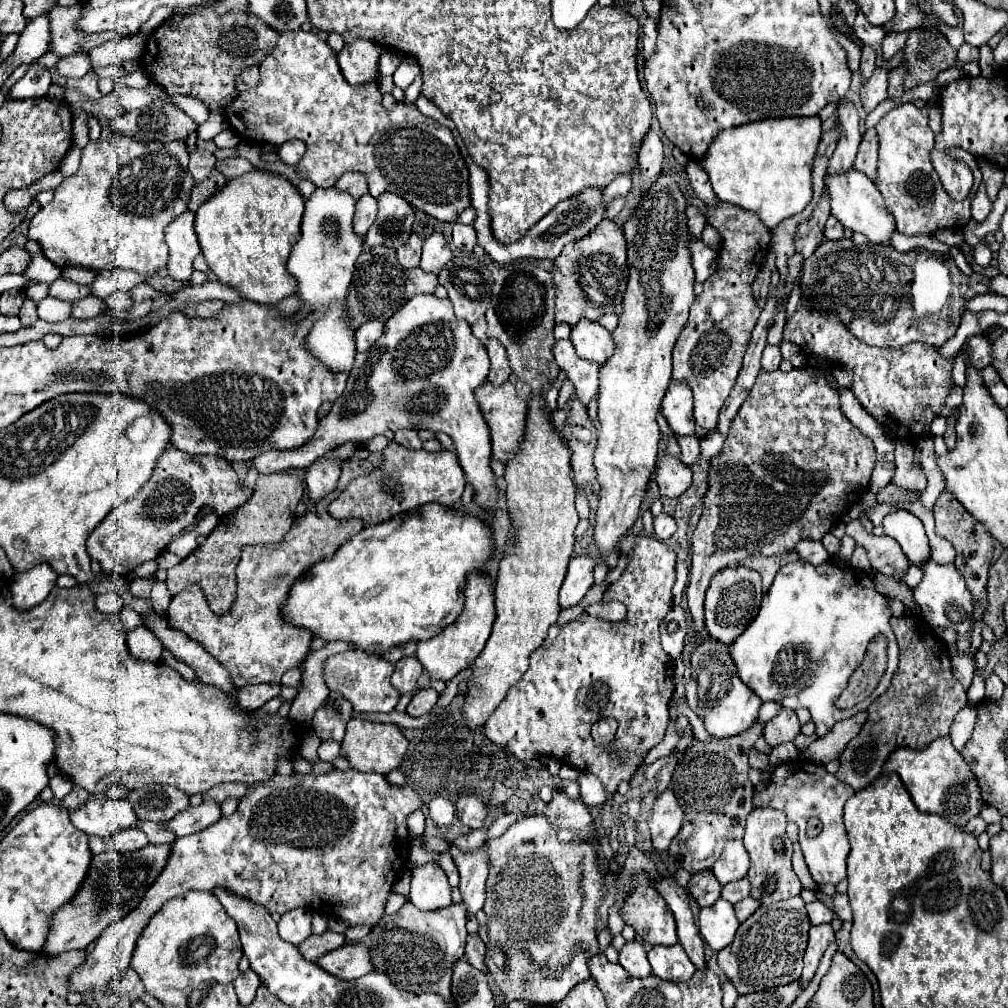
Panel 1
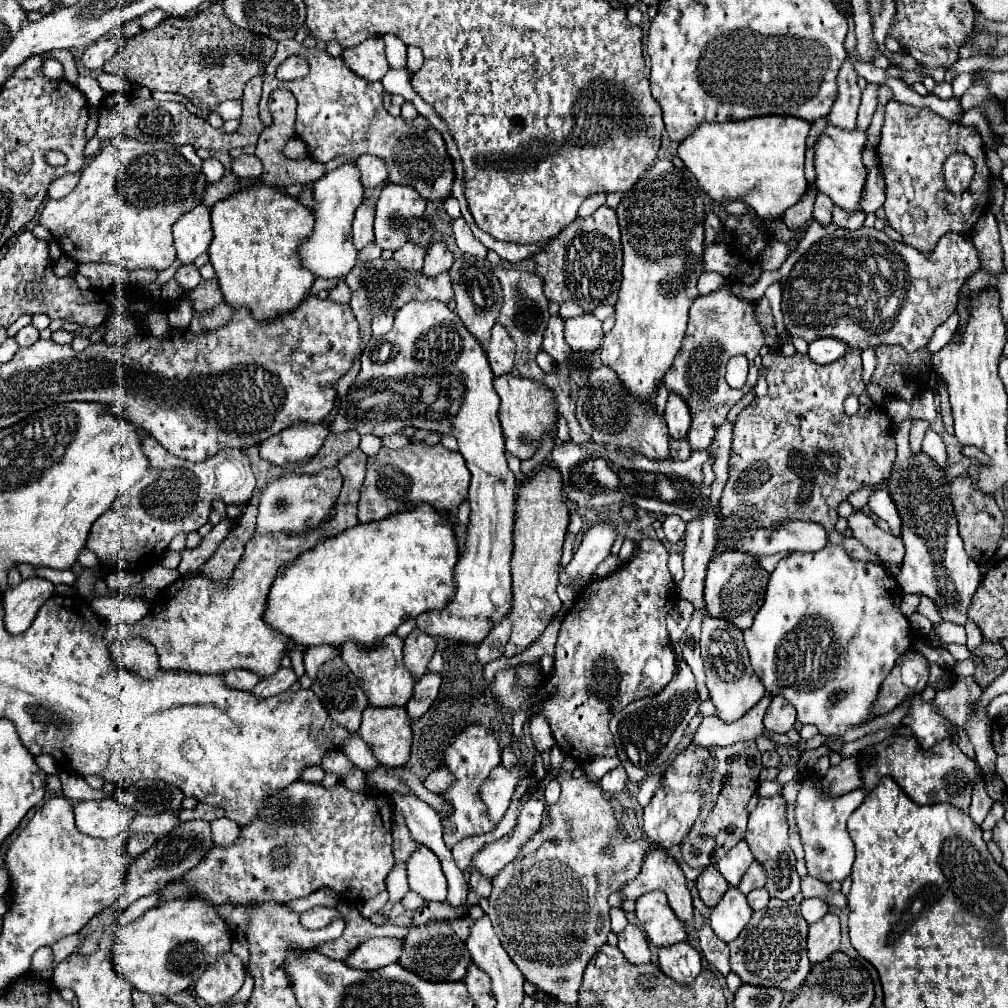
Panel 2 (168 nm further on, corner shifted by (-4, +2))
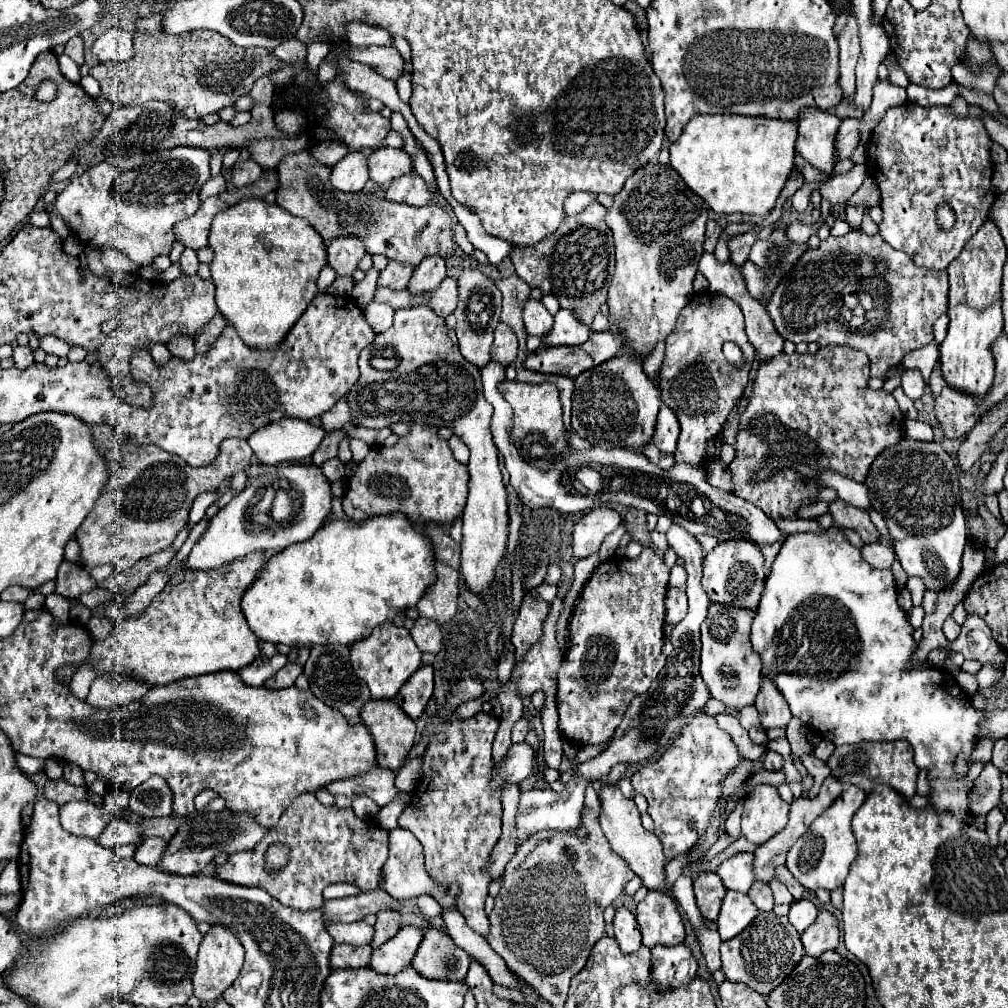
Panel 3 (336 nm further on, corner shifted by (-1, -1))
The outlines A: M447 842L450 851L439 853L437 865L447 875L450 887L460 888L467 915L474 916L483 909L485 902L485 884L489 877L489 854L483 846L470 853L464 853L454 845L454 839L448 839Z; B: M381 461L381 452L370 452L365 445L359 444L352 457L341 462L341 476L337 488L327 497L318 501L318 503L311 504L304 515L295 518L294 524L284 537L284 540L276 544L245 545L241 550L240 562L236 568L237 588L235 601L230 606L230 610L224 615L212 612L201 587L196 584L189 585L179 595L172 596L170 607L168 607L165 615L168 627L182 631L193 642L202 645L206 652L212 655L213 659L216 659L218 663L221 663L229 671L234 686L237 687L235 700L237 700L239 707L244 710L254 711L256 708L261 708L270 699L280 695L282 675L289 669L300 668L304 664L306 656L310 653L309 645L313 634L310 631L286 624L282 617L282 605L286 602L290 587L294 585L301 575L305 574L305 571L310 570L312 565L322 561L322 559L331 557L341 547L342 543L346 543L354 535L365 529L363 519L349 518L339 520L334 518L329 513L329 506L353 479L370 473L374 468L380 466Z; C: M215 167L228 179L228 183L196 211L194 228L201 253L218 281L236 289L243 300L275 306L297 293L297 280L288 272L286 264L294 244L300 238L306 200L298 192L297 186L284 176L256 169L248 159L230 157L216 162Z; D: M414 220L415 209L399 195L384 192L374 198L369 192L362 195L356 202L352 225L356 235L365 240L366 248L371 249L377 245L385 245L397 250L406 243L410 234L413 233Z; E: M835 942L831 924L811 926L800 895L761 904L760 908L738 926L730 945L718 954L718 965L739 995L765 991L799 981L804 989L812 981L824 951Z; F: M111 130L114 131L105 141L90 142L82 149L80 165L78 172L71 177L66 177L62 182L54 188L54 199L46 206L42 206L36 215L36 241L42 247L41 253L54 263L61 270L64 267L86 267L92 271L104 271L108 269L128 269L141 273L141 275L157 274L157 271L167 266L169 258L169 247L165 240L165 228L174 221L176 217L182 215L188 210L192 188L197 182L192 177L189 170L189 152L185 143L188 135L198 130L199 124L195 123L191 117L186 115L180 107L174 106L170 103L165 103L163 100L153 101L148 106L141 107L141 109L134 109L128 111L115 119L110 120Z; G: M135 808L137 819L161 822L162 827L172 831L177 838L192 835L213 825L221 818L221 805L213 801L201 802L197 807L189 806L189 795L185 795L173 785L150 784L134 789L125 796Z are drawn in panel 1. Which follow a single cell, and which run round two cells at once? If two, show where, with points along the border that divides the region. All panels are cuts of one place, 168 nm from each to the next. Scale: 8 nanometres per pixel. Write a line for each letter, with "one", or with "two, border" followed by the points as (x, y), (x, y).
A: two, border (449, 853), (457, 869), (459, 886)
B: two, border (279, 684), (277, 682), (254, 683), (237, 689)
C: two, border (255, 168), (241, 174), (228, 180)
D: two, border (377, 198), (377, 211), (364, 239)
E: two, border (810, 925), (803, 953), (799, 980)
F: two, border (114, 133), (130, 136), (145, 143), (153, 141), (167, 142), (169, 140), (184, 141)
G: two, border (188, 806), (172, 818), (161, 822)

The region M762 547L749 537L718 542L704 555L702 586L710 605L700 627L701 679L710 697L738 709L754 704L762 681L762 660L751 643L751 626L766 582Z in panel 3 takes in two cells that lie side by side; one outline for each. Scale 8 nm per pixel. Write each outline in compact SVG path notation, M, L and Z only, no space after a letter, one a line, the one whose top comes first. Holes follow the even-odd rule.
M733 537L731 540L718 542L713 550L704 555L702 586L710 603L757 609L766 582L767 570L764 566L762 547L749 537Z
M710 603L708 614L700 627L701 679L709 689L710 697L738 709L754 704L762 681L762 660L751 643L751 626L756 609L740 605Z

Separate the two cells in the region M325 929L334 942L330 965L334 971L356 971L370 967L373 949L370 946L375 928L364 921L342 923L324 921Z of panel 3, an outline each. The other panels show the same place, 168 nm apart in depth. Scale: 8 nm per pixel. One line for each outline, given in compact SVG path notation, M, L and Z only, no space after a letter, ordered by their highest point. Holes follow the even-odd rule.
M325 920L324 925L334 945L349 944L360 947L370 944L375 935L374 926L366 924L364 921L342 923Z
M349 944L333 945L330 965L334 971L356 971L370 967L373 949L370 944L353 946Z

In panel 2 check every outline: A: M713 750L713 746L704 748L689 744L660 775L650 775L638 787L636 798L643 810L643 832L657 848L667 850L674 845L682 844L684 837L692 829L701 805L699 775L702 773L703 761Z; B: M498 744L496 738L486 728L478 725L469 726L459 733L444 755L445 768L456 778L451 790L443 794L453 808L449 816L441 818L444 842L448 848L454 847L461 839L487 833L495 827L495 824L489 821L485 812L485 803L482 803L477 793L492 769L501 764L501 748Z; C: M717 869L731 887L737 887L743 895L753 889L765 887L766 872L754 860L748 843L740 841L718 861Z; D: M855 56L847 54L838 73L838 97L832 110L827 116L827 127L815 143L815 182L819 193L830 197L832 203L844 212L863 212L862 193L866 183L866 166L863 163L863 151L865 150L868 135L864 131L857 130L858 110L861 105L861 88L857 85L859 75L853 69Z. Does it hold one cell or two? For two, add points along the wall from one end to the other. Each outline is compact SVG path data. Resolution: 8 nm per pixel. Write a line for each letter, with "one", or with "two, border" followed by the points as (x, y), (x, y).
A: two, border (660, 774), (660, 785), (642, 809)
B: one
C: two, border (754, 861), (747, 867), (737, 886)
D: two, border (827, 124), (831, 123), (841, 130), (856, 130)

